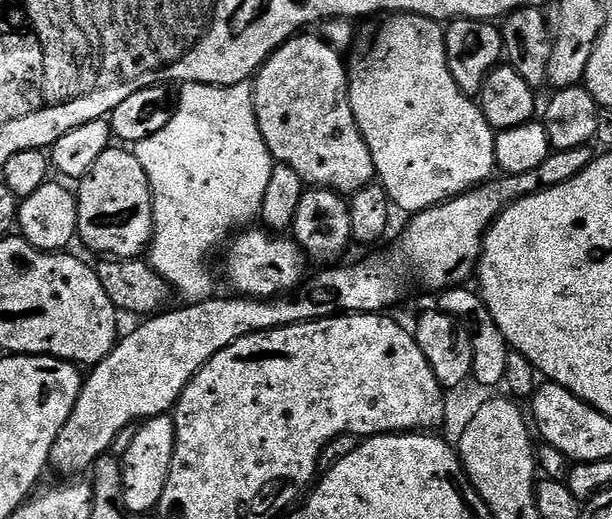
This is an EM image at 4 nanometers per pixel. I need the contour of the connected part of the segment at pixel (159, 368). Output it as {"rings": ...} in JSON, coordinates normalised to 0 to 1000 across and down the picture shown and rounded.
{"rings":[[[966,279],[946,281],[944,285],[925,285],[923,289],[904,289],[897,297],[892,308],[886,308],[886,316],[879,316],[879,324],[873,324],[873,331],[853,331],[851,335],[832,335],[828,339],[810,339],[802,347],[783,356],[773,358],[770,366],[765,366],[758,374],[750,374],[747,382],[737,382],[732,389],[719,389],[712,397],[706,397],[701,405],[693,405],[688,412],[672,414],[665,422],[667,437],[654,451],[654,482],[647,482],[641,489],[641,505],[634,497],[601,497],[596,505],[588,505],[583,513],[556,513],[551,520],[539,520],[546,516],[529,516],[525,528],[516,528],[502,538],[495,547],[484,553],[482,559],[467,565],[456,566],[451,574],[402,574],[397,570],[377,570],[379,574],[364,574],[364,570],[355,570],[337,578],[335,582],[317,582],[312,586],[296,588],[296,597],[276,595],[273,601],[263,601],[253,609],[243,611],[230,624],[224,636],[216,636],[209,645],[198,649],[191,657],[190,669],[172,686],[160,703],[149,707],[147,719],[137,728],[137,746],[131,750],[131,761],[127,771],[121,778],[121,794],[114,794],[114,809],[108,809],[108,817],[101,825],[101,832],[95,832],[95,840],[88,848],[88,863],[85,865],[85,886],[82,892],[83,904],[93,906],[95,911],[105,913],[98,917],[131,917],[136,909],[149,908],[150,900],[157,896],[157,888],[162,882],[172,881],[181,869],[183,850],[199,832],[199,825],[206,825],[208,819],[216,815],[234,815],[245,805],[258,805],[273,800],[276,792],[286,784],[292,775],[297,755],[307,746],[307,738],[314,734],[314,726],[319,724],[335,705],[338,697],[345,694],[356,678],[363,678],[376,663],[382,663],[389,655],[395,655],[402,647],[410,644],[420,644],[422,640],[435,640],[436,636],[453,636],[462,628],[477,628],[482,620],[518,620],[521,613],[546,613],[552,605],[618,605],[623,601],[639,599],[639,590],[652,578],[660,566],[660,543],[654,534],[658,532],[660,520],[668,520],[690,549],[699,559],[708,563],[717,563],[721,559],[737,559],[740,551],[758,551],[763,545],[763,536],[779,526],[781,507],[784,503],[784,476],[791,470],[791,451],[802,435],[804,428],[815,416],[817,410],[835,391],[843,389],[848,382],[858,382],[863,374],[876,374],[882,366],[892,366],[899,358],[910,358],[912,355],[925,355],[925,347],[938,347],[938,339],[944,339],[967,314],[971,303],[971,289]]]}

